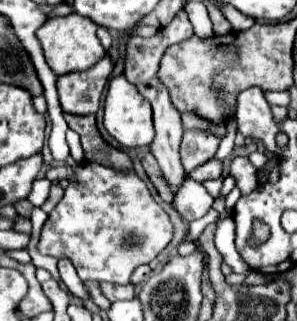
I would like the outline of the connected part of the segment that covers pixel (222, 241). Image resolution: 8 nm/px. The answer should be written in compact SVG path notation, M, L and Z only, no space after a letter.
M226 218L224 222L218 224L216 248L222 254L224 262L228 262L236 274L248 274L250 272L250 268L244 264L244 260L240 260L240 254L236 252L236 246L234 246L234 222L232 222L232 218Z

